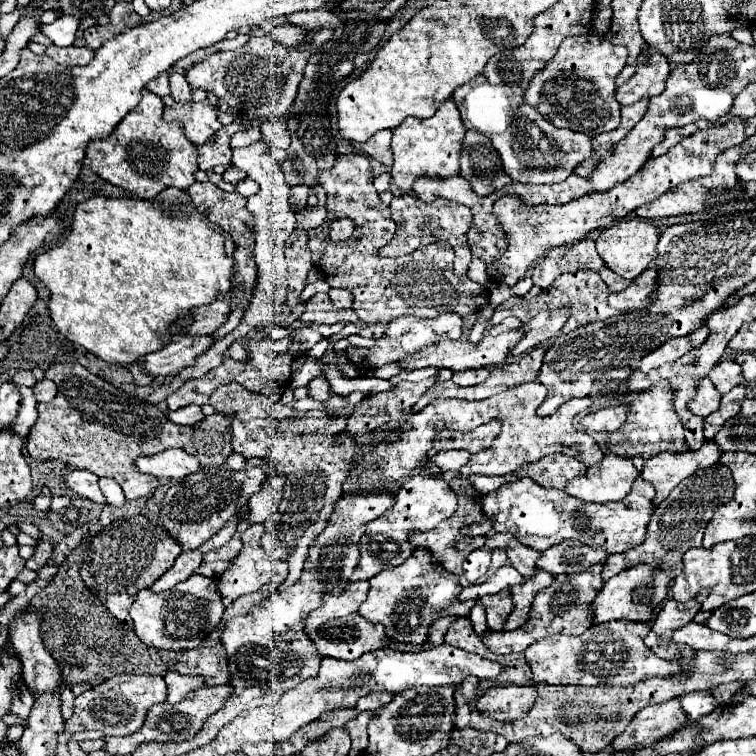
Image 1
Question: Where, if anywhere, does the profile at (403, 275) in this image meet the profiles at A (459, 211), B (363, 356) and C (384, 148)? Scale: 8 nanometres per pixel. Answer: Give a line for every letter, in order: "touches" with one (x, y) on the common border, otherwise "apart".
A: touches (417, 248)
B: touches (427, 318)
C: touches (364, 154)

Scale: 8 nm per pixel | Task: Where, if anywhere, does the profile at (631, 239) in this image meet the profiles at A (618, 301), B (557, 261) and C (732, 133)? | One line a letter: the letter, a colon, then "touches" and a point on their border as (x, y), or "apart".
A: touches (642, 273)
B: touches (599, 254)
C: touches (615, 222)

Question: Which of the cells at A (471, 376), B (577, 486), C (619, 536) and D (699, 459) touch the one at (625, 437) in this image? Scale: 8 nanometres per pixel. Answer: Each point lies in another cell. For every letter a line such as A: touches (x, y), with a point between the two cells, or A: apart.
A: apart
B: touches (617, 454)
C: apart
D: touches (665, 451)

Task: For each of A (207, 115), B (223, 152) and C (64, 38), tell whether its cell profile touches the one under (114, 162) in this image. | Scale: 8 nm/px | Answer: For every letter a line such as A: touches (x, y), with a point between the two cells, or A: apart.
A: touches (182, 126)
B: touches (198, 157)
C: apart

